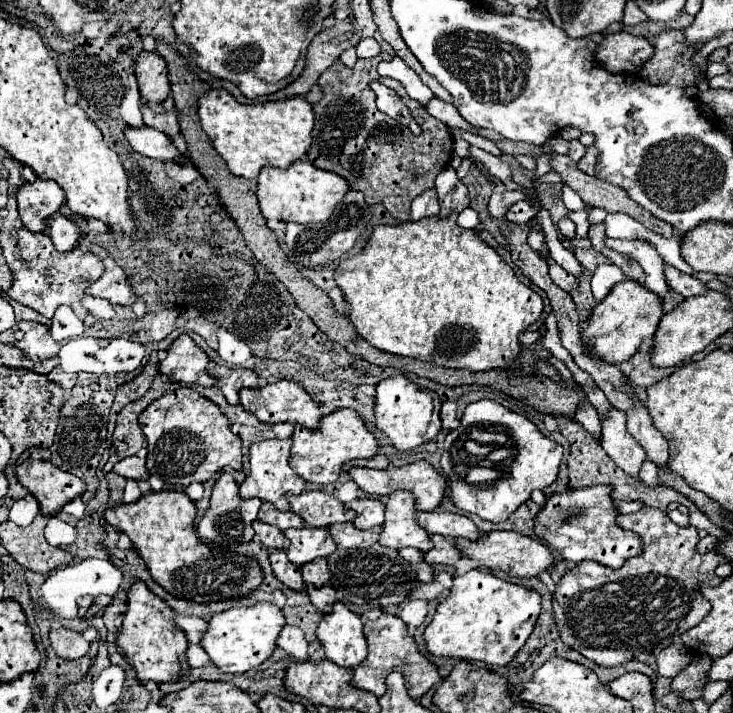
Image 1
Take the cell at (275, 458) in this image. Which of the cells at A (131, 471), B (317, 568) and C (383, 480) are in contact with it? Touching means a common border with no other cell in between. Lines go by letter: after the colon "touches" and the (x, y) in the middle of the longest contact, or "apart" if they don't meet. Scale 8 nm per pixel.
A: apart
B: apart
C: apart

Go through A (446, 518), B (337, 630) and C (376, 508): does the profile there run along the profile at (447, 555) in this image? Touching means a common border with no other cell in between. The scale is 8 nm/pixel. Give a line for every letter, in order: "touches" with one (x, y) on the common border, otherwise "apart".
A: touches (442, 535)
B: apart
C: apart

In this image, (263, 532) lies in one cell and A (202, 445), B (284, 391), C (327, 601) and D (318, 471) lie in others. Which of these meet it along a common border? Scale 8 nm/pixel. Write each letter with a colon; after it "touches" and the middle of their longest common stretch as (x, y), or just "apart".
A: apart
B: apart
C: apart
D: apart

